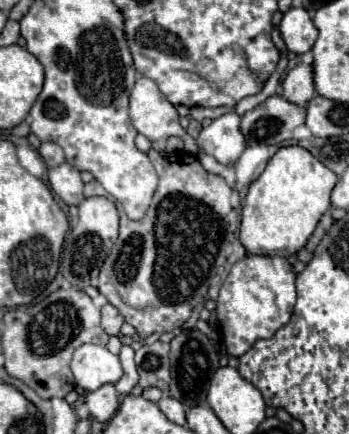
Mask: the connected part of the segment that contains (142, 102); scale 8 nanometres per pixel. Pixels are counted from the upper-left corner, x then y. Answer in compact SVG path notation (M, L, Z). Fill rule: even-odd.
M138 76L130 94L130 120L150 142L184 136L176 108L162 96L156 82Z

